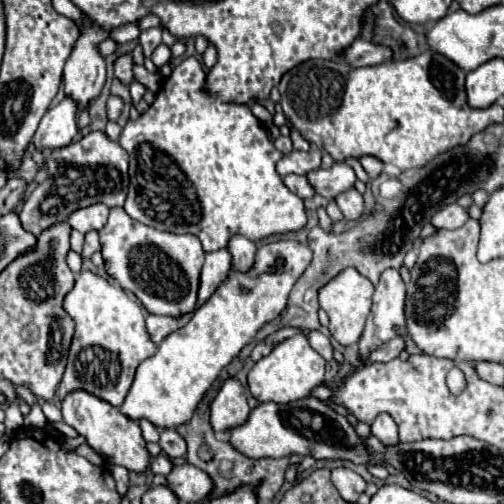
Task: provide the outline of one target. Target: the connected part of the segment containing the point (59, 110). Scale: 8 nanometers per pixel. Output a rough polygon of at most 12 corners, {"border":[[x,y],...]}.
{"border":[[65,97],[41,119],[37,151],[69,145],[77,135],[77,107]]}

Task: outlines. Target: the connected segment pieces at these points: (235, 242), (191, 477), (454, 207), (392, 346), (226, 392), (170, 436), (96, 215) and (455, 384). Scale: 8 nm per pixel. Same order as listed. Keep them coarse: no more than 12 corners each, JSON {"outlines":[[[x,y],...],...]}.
{"outlines":[[[243,235],[231,237],[227,251],[237,271],[249,271],[257,245]],[[175,465],[167,487],[185,503],[203,501],[213,487],[203,471]],[[451,203],[435,213],[437,229],[457,229],[469,219],[467,209]],[[395,337],[387,347],[373,351],[371,361],[391,361],[405,349],[405,339]],[[229,377],[211,403],[213,429],[247,421],[245,387]],[[161,429],[159,445],[171,459],[187,453],[175,429]],[[103,203],[73,211],[67,223],[87,233],[101,231],[107,223],[109,207]],[[450,370],[446,383],[451,393],[461,393],[466,386],[463,372]]]}

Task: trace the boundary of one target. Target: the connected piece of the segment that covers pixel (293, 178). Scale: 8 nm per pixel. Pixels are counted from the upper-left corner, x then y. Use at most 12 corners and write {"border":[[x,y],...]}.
{"border":[[285,175],[283,183],[301,199],[315,195],[305,175]]}

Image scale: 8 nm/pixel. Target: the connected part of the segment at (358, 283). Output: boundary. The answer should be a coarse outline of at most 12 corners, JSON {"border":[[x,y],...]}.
{"border":[[347,267],[319,289],[329,333],[355,345],[373,283]]}

